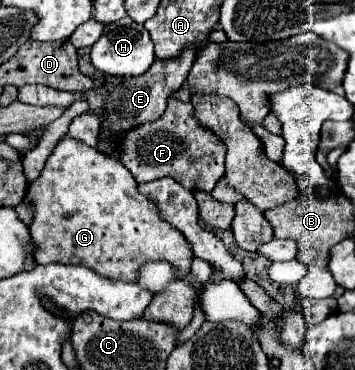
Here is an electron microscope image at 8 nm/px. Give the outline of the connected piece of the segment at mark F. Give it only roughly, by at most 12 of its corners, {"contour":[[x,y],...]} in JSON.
{"contour":[[168,99],[124,135],[120,161],[138,183],[172,177],[212,191],[226,145]]}

